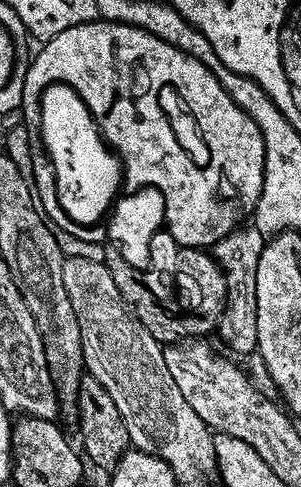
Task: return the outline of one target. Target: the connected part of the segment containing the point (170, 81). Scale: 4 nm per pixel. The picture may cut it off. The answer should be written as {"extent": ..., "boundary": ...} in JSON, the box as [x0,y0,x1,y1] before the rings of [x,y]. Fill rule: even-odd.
{"extent":[22,19,264,250],"boundary":[[[103,19],[87,21],[78,27],[66,27],[66,31],[54,35],[49,41],[43,42],[39,48],[36,58],[32,57],[28,62],[25,85],[22,87],[22,101],[24,103],[39,102],[42,94],[51,85],[69,85],[80,96],[82,103],[86,103],[90,115],[100,129],[100,136],[114,150],[122,166],[123,184],[129,185],[128,189],[132,191],[147,186],[154,187],[165,196],[164,225],[166,226],[166,232],[176,240],[177,246],[201,250],[205,247],[214,246],[218,243],[218,239],[222,239],[227,233],[236,229],[244,221],[242,220],[243,217],[251,218],[255,214],[256,204],[262,191],[262,179],[264,178],[264,140],[262,139],[262,133],[258,131],[258,123],[254,123],[254,119],[246,116],[238,107],[238,103],[234,103],[234,99],[230,99],[230,95],[222,87],[222,83],[218,83],[216,76],[202,62],[186,55],[186,51],[178,51],[178,47],[170,47],[170,43],[158,39],[158,35],[150,35],[150,31],[142,31],[138,27],[130,27],[126,23],[114,23]],[[168,92],[172,92],[173,101],[160,102],[164,93]],[[168,112],[177,113],[180,117],[193,117],[196,120],[192,129],[197,133],[197,137],[190,138],[188,145],[184,145],[183,139],[176,134],[176,129],[172,126],[172,117]],[[199,153],[204,153],[204,161],[196,161],[196,156]]]}

